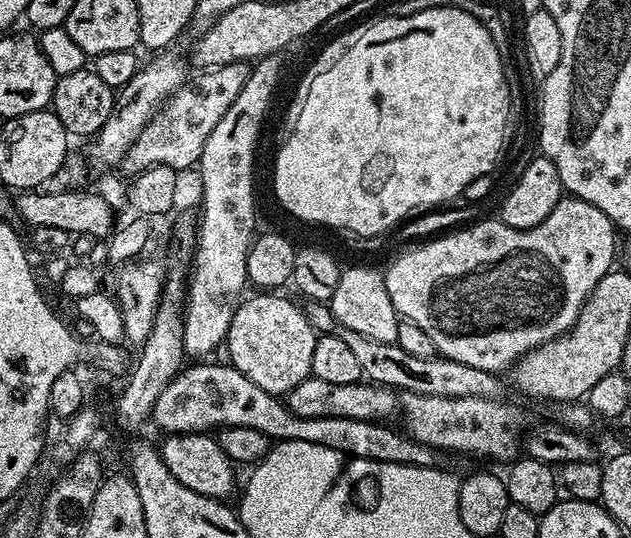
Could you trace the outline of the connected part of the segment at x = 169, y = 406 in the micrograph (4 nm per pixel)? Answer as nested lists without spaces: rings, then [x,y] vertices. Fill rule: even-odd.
[[[194,362],[191,368],[183,367],[178,375],[171,378],[168,386],[160,390],[160,396],[156,398],[152,413],[152,424],[163,428],[163,433],[173,434],[175,432],[204,432],[221,430],[223,428],[235,428],[244,426],[248,430],[263,432],[270,437],[271,441],[299,440],[300,442],[316,442],[316,446],[328,446],[328,450],[343,452],[345,456],[355,456],[365,460],[376,462],[396,462],[408,466],[420,466],[421,468],[442,468],[444,462],[443,453],[434,448],[424,446],[424,442],[416,442],[407,436],[405,431],[389,428],[391,425],[376,420],[361,420],[360,418],[300,418],[292,414],[290,409],[279,397],[270,392],[260,390],[252,378],[244,378],[240,370],[236,370],[229,362],[223,364],[204,364],[208,362]]]

